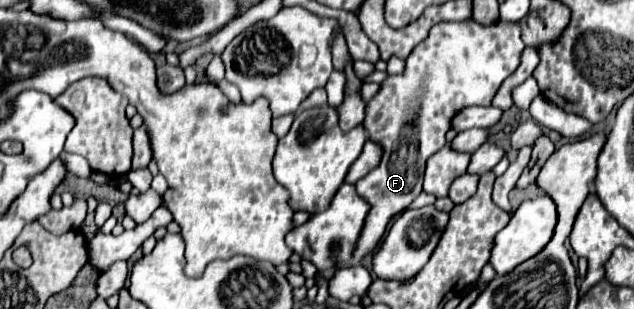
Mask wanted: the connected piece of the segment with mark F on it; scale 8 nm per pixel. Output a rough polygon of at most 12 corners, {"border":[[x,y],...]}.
{"border":[[438,23],[368,101],[356,253],[422,193],[456,111],[516,71],[516,23]]}

